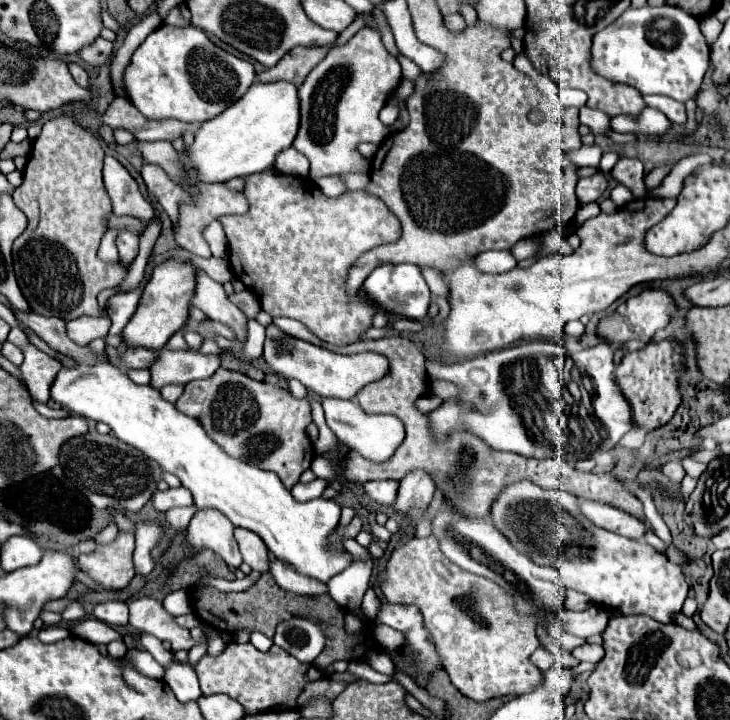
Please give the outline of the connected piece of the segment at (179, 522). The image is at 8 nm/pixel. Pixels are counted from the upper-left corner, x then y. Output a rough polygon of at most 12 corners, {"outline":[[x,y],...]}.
{"outline":[[176,507],[166,520],[176,534],[188,527],[196,508]]}

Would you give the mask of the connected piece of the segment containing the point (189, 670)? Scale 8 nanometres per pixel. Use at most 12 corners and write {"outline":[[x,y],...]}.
{"outline":[[172,660],[162,680],[180,702],[202,696],[194,666]]}

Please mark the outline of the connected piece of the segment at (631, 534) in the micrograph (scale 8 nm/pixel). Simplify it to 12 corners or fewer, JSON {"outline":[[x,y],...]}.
{"outline":[[584,500],[582,512],[596,526],[642,538],[648,526],[612,504]]}

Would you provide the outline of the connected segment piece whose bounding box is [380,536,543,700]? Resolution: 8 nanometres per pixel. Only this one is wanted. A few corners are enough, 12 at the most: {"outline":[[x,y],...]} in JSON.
{"outline":[[434,536],[394,550],[380,588],[418,606],[472,700],[542,682],[534,616],[446,560]]}

